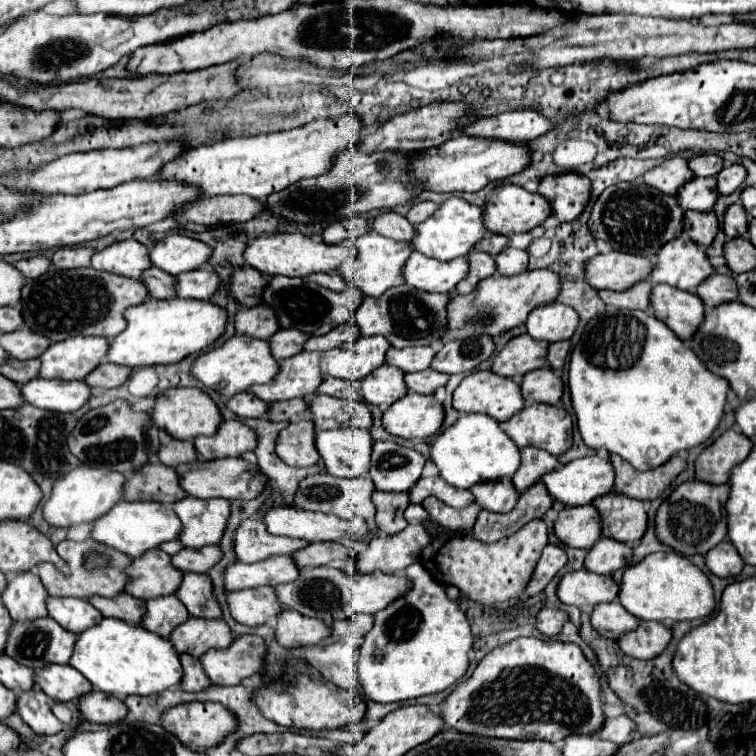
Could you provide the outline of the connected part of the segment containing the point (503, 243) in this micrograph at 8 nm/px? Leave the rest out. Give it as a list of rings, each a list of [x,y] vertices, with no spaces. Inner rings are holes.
[[[488,234],[484,240],[480,240],[480,242],[474,246],[474,250],[478,250],[478,252],[488,252],[488,254],[496,256],[496,254],[500,254],[500,252],[508,246],[508,242],[510,242],[508,236]]]

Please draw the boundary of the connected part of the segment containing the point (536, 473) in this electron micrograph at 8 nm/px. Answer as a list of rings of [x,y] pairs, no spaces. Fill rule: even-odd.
[[[526,446],[520,452],[522,452],[522,464],[520,464],[518,472],[512,476],[512,482],[514,482],[518,492],[524,492],[526,488],[530,488],[530,484],[538,482],[540,476],[544,476],[544,474],[562,466],[558,462],[558,458],[548,454],[546,450]]]

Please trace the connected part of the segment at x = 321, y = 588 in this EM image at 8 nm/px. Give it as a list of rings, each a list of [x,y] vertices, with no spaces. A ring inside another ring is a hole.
[[[328,566],[302,568],[300,578],[296,582],[276,586],[278,600],[284,608],[298,610],[304,616],[318,618],[326,624],[332,624],[334,620],[346,620],[358,612],[376,614],[378,610],[384,610],[390,602],[394,602],[394,598],[406,594],[406,590],[410,590],[410,578],[406,576],[390,576],[382,572],[374,572],[368,576],[350,576],[346,570]]]

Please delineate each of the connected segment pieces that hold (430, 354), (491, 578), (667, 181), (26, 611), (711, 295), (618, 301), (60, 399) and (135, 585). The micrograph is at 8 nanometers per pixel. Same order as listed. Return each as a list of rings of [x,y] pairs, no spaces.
[[[430,346],[422,348],[390,348],[386,354],[386,362],[404,370],[404,372],[420,372],[430,368],[430,362],[434,358],[434,350]]]
[[[426,498],[422,506],[430,512],[430,520],[434,524],[448,528],[446,534],[436,534],[434,528],[428,528],[428,532],[432,534],[432,544],[422,550],[420,560],[438,582],[458,586],[466,598],[486,606],[522,598],[526,582],[530,582],[530,574],[534,572],[542,548],[548,544],[548,526],[544,524],[544,520],[532,520],[514,536],[498,540],[494,544],[484,544],[470,534],[478,516],[478,506],[472,504],[468,508],[454,510],[438,498]]]
[[[672,156],[664,164],[648,170],[644,174],[646,184],[650,184],[666,194],[676,194],[682,184],[690,182],[690,178],[694,178],[694,172],[690,170],[688,160],[680,158],[680,156]]]
[[[22,572],[8,580],[8,588],[2,594],[4,606],[10,610],[12,620],[44,618],[48,592],[36,572]]]
[[[712,274],[698,286],[698,296],[702,298],[706,310],[712,310],[720,304],[738,300],[738,286],[732,274]]]
[[[648,280],[634,284],[632,288],[624,290],[624,292],[612,292],[612,290],[600,290],[600,298],[614,308],[622,308],[622,310],[648,310],[650,308],[650,292],[652,292],[652,284]]]
[[[34,378],[22,384],[20,390],[28,404],[54,412],[76,412],[92,396],[86,382],[58,382],[46,378]]]
[[[160,548],[148,550],[144,556],[136,558],[126,572],[130,574],[126,592],[142,600],[176,594],[176,588],[182,584],[182,570],[174,568],[170,554]]]

